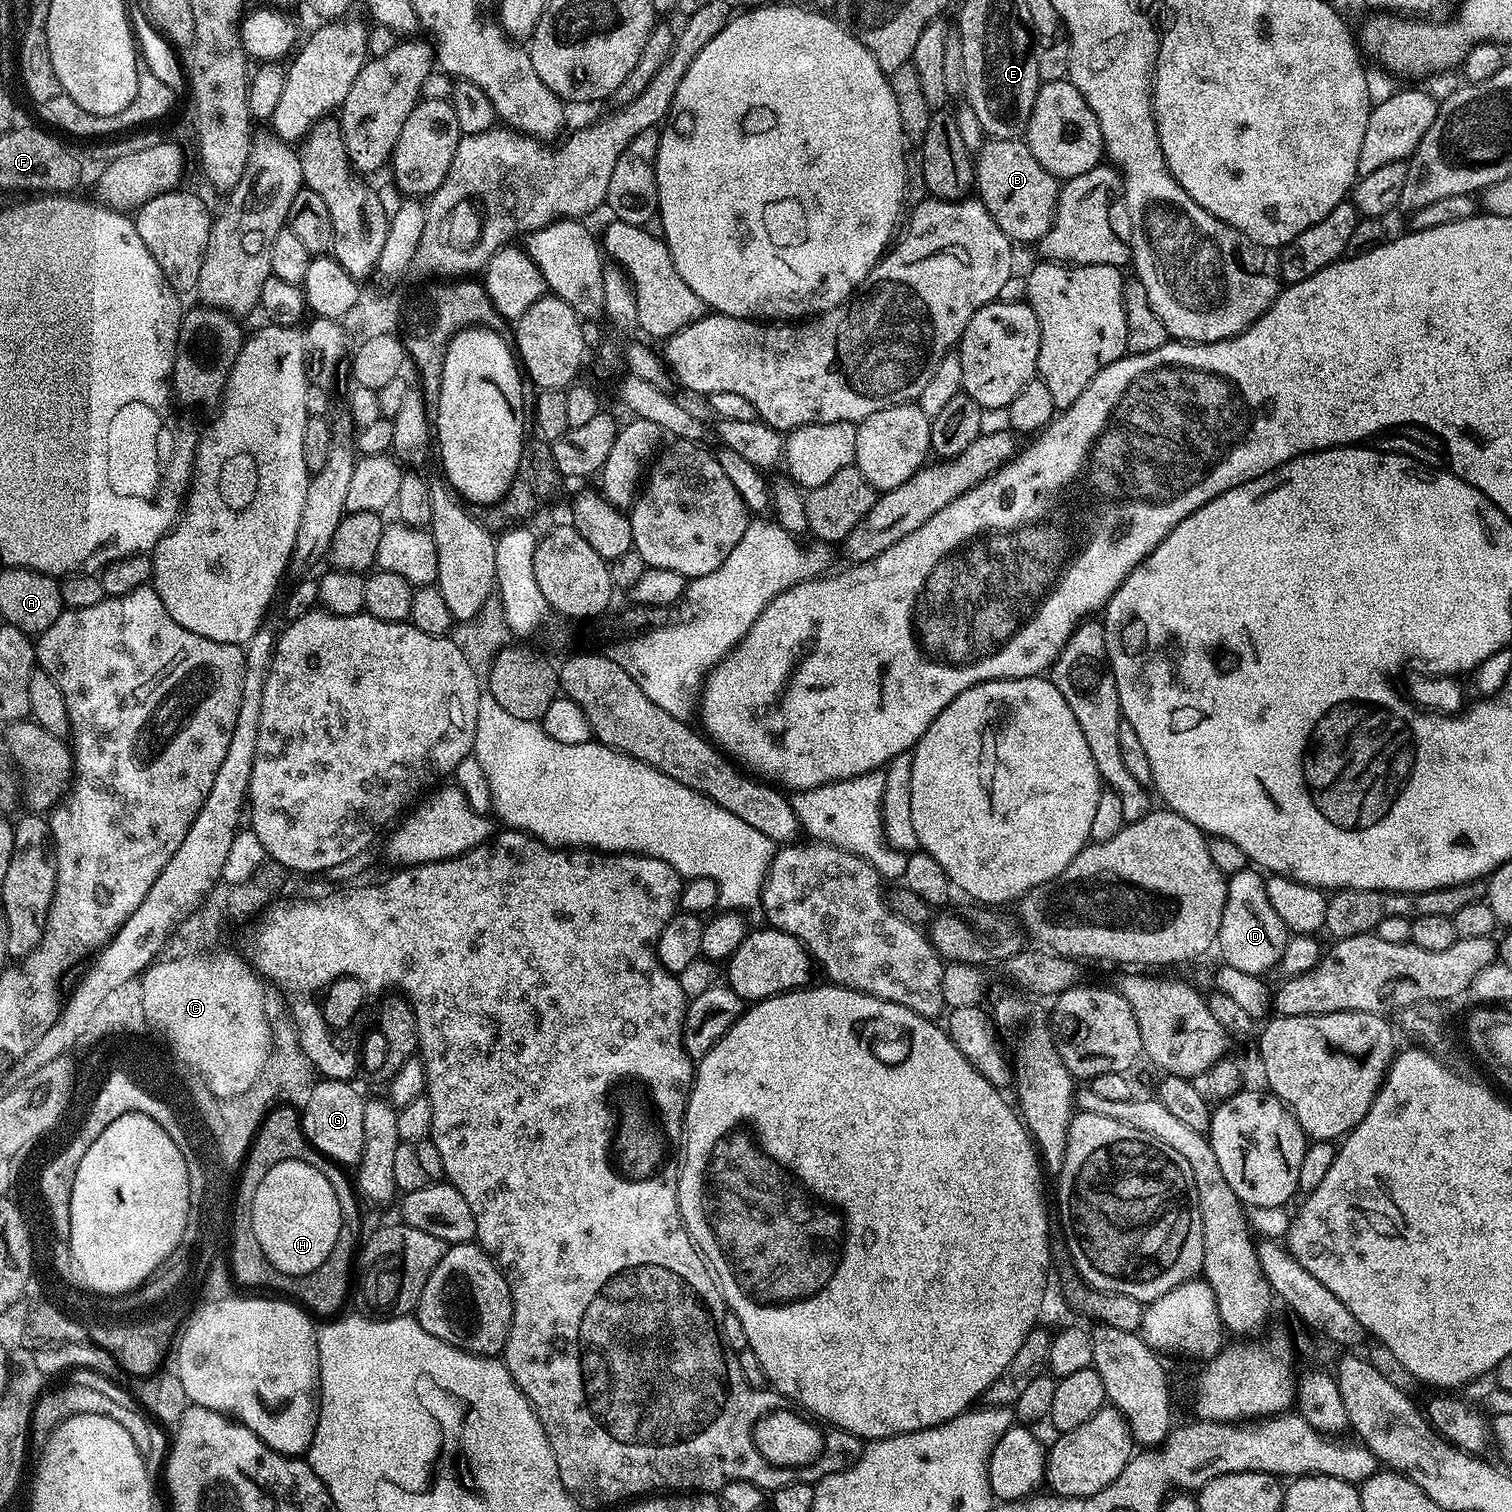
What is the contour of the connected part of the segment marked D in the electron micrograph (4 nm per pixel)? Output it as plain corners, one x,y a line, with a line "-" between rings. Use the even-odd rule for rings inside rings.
1251,867
1227,877
1226,902
1222,910
1222,926
1218,930
1218,952
1224,955
1223,963
1246,974
1263,977
1272,967
1284,959
1284,951
1290,939
1288,927
1278,918
1270,898
1266,898
1265,877

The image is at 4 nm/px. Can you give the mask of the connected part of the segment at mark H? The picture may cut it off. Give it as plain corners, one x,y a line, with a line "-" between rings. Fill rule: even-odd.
283,1160
278,1162
258,1182
258,1190
254,1190
255,1207
252,1209
253,1238
262,1246
262,1254
277,1270
285,1271
289,1276
308,1276
318,1266
325,1264
338,1242
338,1234
342,1230
342,1210
338,1202
338,1194
334,1194
334,1186
330,1186
330,1178
322,1174
307,1160

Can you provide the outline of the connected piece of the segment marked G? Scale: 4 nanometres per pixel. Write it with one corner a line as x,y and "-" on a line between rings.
317,1079
310,1090
310,1098
302,1104
302,1123
306,1138
323,1156
341,1166
359,1164
364,1145
362,1110
366,1100
365,1097
360,1097
360,1092
354,1085
355,1083
346,1080

